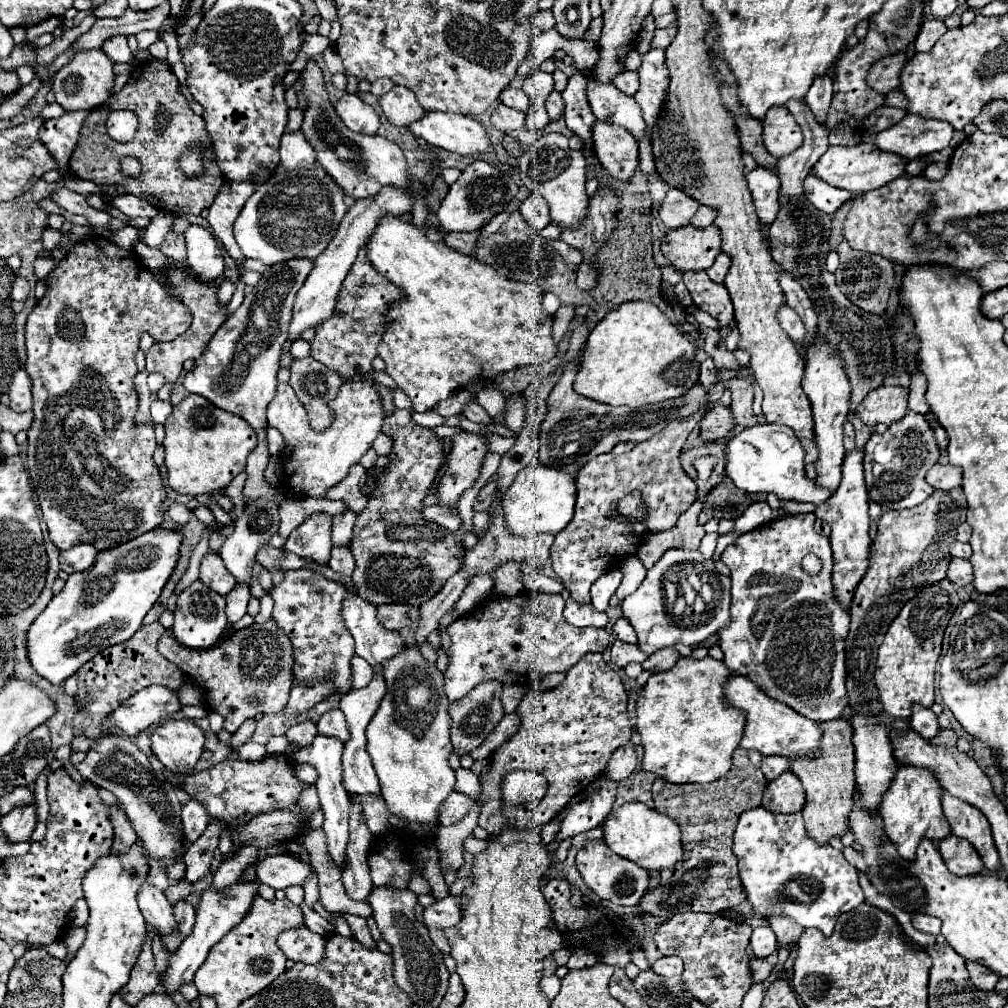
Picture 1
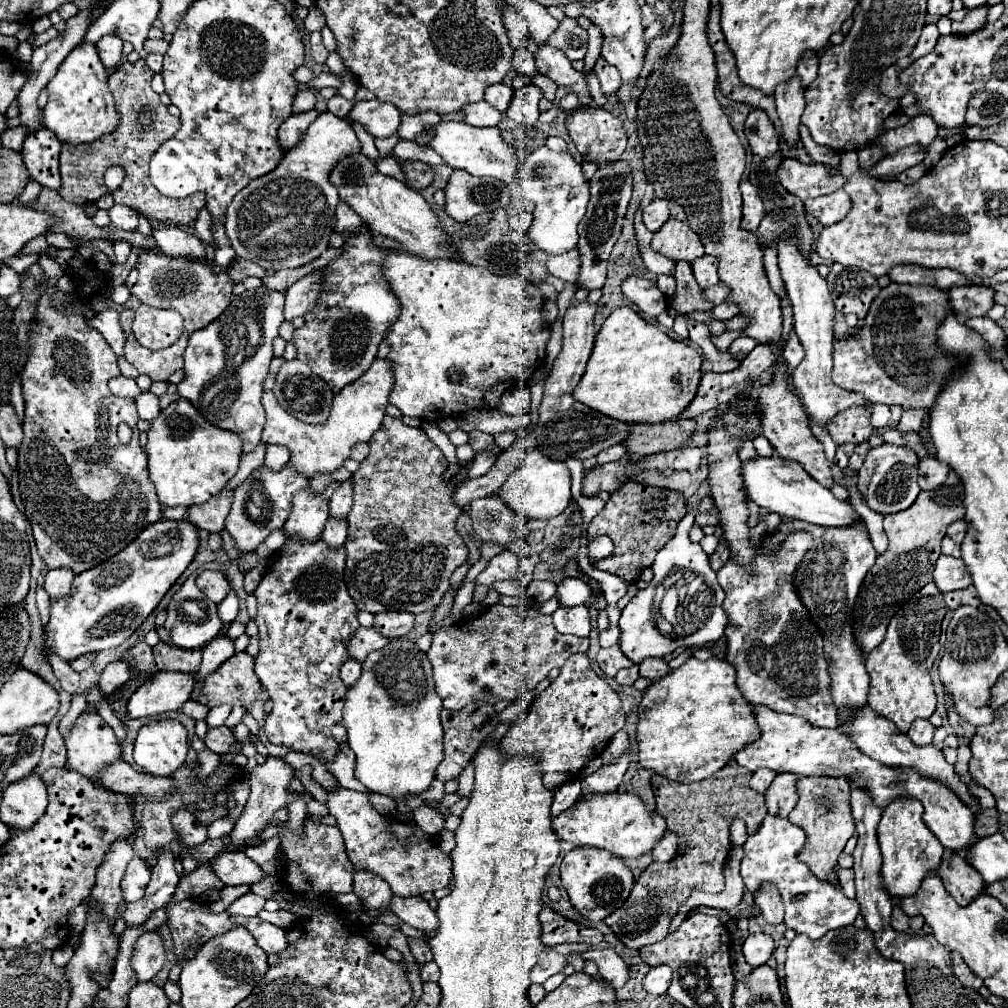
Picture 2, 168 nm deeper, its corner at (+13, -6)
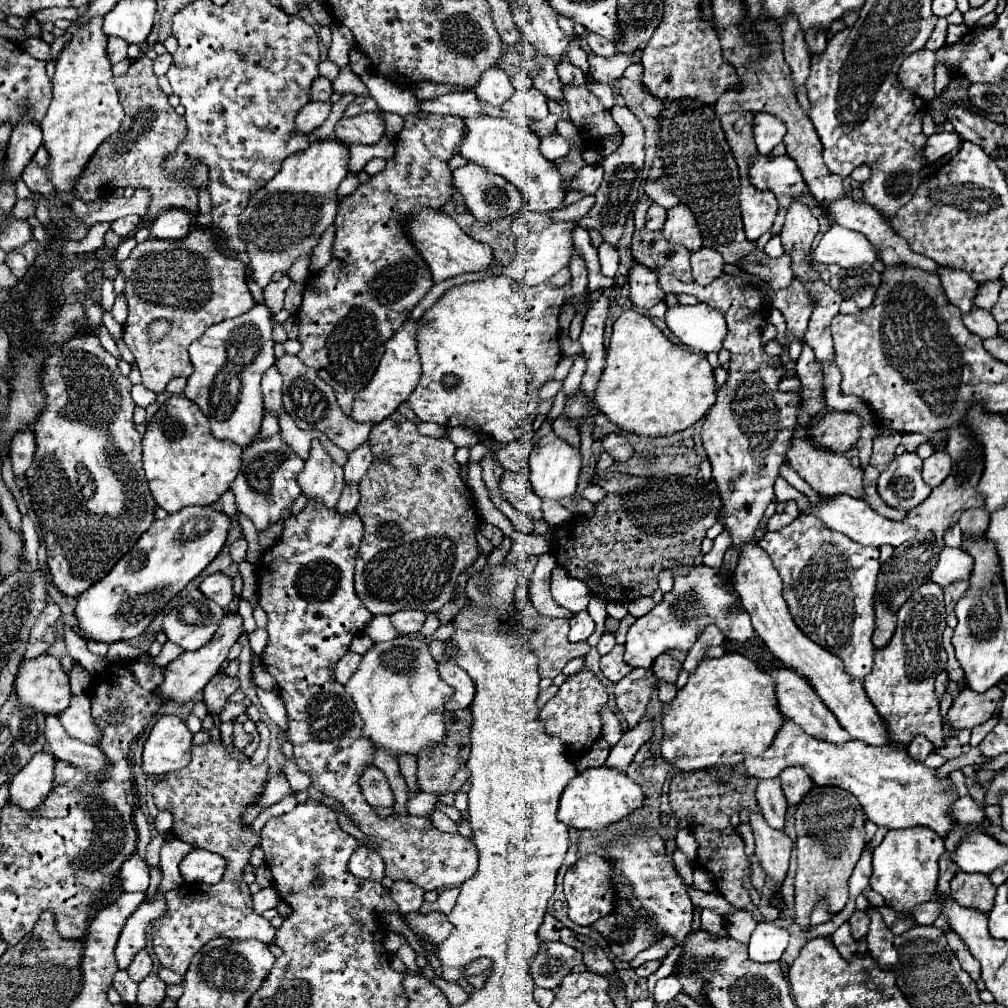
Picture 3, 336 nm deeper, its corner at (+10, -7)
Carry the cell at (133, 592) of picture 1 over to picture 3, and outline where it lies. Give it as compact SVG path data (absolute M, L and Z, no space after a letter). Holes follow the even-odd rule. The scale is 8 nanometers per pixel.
M188 506L188 510L180 510L166 520L154 520L152 526L134 544L134 548L122 556L108 574L76 598L74 616L80 630L84 632L84 640L114 644L140 636L146 626L164 610L164 606L216 558L222 544L226 542L228 528L230 520L220 512L218 506Z

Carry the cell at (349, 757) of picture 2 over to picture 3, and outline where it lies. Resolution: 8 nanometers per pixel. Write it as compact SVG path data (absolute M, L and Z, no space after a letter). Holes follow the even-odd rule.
M368 764L362 770L360 790L366 796L368 804L372 804L376 808L394 804L394 796L392 796L392 790L388 786L388 780L380 768L374 768L374 764Z

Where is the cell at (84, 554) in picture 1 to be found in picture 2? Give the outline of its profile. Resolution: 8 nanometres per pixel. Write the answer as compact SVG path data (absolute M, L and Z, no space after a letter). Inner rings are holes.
M53 569L45 575L45 591L49 593L51 601L59 601L59 597L69 595L71 583L73 583L73 573L69 569Z

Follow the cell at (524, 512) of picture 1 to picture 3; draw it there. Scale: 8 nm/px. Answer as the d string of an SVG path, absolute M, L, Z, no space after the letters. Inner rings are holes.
M548 434L538 440L538 444L532 448L530 454L530 484L534 488L534 494L538 498L550 498L556 502L562 502L564 498L570 498L576 494L576 484L578 484L578 474L580 474L580 452L568 446L562 438L556 434Z

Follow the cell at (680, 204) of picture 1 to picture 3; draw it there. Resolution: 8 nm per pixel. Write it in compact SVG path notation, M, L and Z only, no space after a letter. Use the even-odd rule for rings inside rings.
M652 204L648 208L648 220L646 220L646 228L648 230L660 230L666 222L666 210L658 204Z

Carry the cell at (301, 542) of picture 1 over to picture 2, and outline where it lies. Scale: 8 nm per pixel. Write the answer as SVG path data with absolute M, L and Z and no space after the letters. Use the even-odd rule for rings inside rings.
M345 467L333 473L333 477L313 477L309 481L309 489L305 493L297 493L293 497L293 511L285 523L285 535L291 537L297 533L303 541L315 541L321 537L321 529L325 527L329 519L329 499L319 497L321 491L329 487L329 483L335 481L345 481L353 473L349 473Z

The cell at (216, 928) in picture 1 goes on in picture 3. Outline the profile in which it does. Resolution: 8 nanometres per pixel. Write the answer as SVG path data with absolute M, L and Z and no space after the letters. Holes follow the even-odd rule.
M270 886L270 888L262 888L258 894L254 894L254 896L252 896L252 902L254 902L254 912L256 912L256 914L264 914L266 910L276 908L276 904L280 902L280 896L278 896L278 892Z

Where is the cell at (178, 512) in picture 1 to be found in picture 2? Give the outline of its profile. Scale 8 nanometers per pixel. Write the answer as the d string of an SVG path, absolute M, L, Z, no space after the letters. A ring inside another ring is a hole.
M223 489L221 493L217 493L209 501L205 501L205 505L191 507L187 519L193 521L201 529L219 533L225 525L225 517L231 507L231 497L233 497L233 489Z

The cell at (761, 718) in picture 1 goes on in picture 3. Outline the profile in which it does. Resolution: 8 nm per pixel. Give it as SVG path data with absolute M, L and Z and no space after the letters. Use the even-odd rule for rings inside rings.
M786 718L776 732L772 746L762 756L746 756L744 768L748 774L764 780L776 778L784 768L800 766L808 772L818 786L838 786L854 794L864 808L870 822L884 828L912 828L926 826L938 836L946 838L958 822L952 818L952 806L958 800L956 786L952 780L940 778L936 768L928 768L916 758L912 758L904 746L874 748L860 740L848 740L844 744L832 744L816 740L790 718Z

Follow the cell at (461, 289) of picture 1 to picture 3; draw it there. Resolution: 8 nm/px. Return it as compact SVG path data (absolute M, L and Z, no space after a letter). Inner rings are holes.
M490 276L486 280L466 282L466 284L448 288L438 298L438 302L422 314L422 318L420 318L422 322L420 322L420 326L416 330L416 348L418 348L418 356L420 356L420 362L422 362L422 376L418 380L418 386L414 388L414 392L408 398L412 412L422 422L436 422L436 424L442 424L444 428L466 426L466 428L472 428L478 434L484 434L484 436L490 436L490 438L502 442L502 444L518 440L524 432L532 430L532 422L536 418L536 408L538 408L536 390L544 382L548 382L552 378L554 368L556 368L556 364L558 364L558 360L562 356L560 348L558 348L558 314L560 314L562 304L564 304L564 290L562 288L554 288L554 286L546 284L546 282L538 284L538 286L524 286L522 282L516 282L516 280L508 278L508 276Z

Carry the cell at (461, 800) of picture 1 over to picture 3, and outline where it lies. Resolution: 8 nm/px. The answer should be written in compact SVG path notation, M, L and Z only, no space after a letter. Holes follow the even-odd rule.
M438 810L430 812L430 814L428 814L428 820L432 822L434 828L438 828L438 830L442 830L442 832L456 832L456 824L454 824L446 814L442 814L442 812L438 812Z

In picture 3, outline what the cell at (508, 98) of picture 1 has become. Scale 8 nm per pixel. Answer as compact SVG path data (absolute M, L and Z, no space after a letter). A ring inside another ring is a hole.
M502 68L486 70L484 78L480 78L480 86L476 88L476 96L490 106L502 106L512 94L512 82Z

